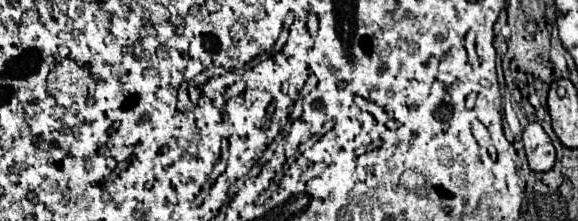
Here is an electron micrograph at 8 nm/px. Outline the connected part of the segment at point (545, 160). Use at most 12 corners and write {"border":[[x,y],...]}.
{"border":[[538,122],[524,128],[522,142],[530,168],[554,166],[552,140]]}

